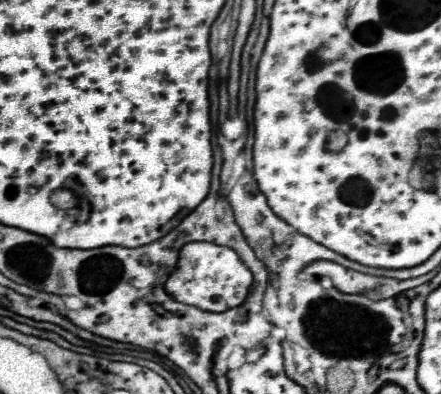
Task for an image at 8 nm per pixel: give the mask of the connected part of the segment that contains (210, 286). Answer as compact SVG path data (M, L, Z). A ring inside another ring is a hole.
M208 242L186 244L180 252L176 270L166 282L168 294L172 294L178 302L196 306L206 312L226 312L230 308L242 306L250 286L252 286L252 272L242 264L238 254L232 248Z

